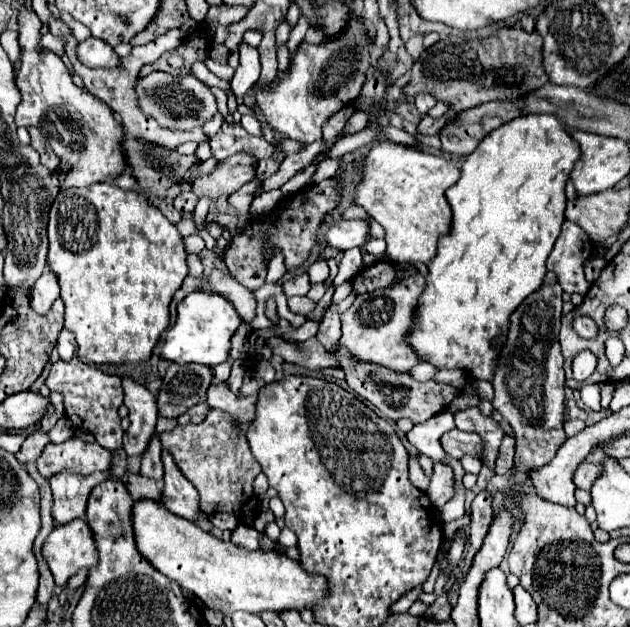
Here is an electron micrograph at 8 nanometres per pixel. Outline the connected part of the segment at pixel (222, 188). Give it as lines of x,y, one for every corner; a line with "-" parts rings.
239,152
239,154
219,162
219,168
213,174
193,180
191,190
197,196
209,196
213,200
223,194
233,194
243,184
247,184
255,178
255,164
257,164
255,156

